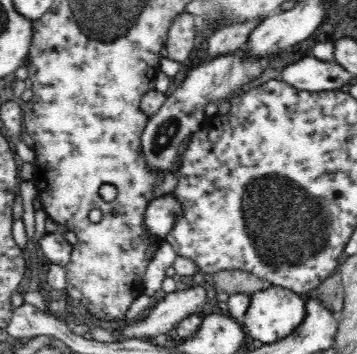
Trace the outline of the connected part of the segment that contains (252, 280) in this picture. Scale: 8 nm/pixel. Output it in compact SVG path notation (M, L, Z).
M222 270L214 274L213 280L215 288L226 292L229 296L247 294L251 297L254 292L262 290L262 284L264 284L261 278L243 270Z

